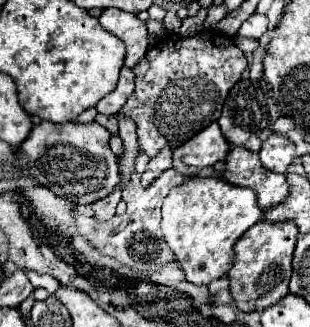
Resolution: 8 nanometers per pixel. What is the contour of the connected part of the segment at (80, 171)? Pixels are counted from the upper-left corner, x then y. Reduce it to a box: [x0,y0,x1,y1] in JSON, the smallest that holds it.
[20,122,120,204]

